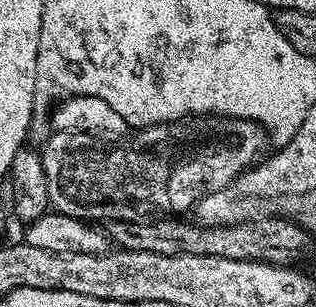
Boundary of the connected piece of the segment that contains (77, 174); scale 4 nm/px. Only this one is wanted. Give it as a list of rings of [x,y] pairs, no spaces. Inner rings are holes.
[[[217,115],[183,117],[181,121],[148,125],[117,143],[87,133],[54,131],[51,134],[40,152],[44,175],[48,175],[48,195],[53,212],[91,223],[153,221],[170,214],[189,214],[201,197],[227,189],[247,169],[257,165],[268,146],[268,134],[256,122]]]

